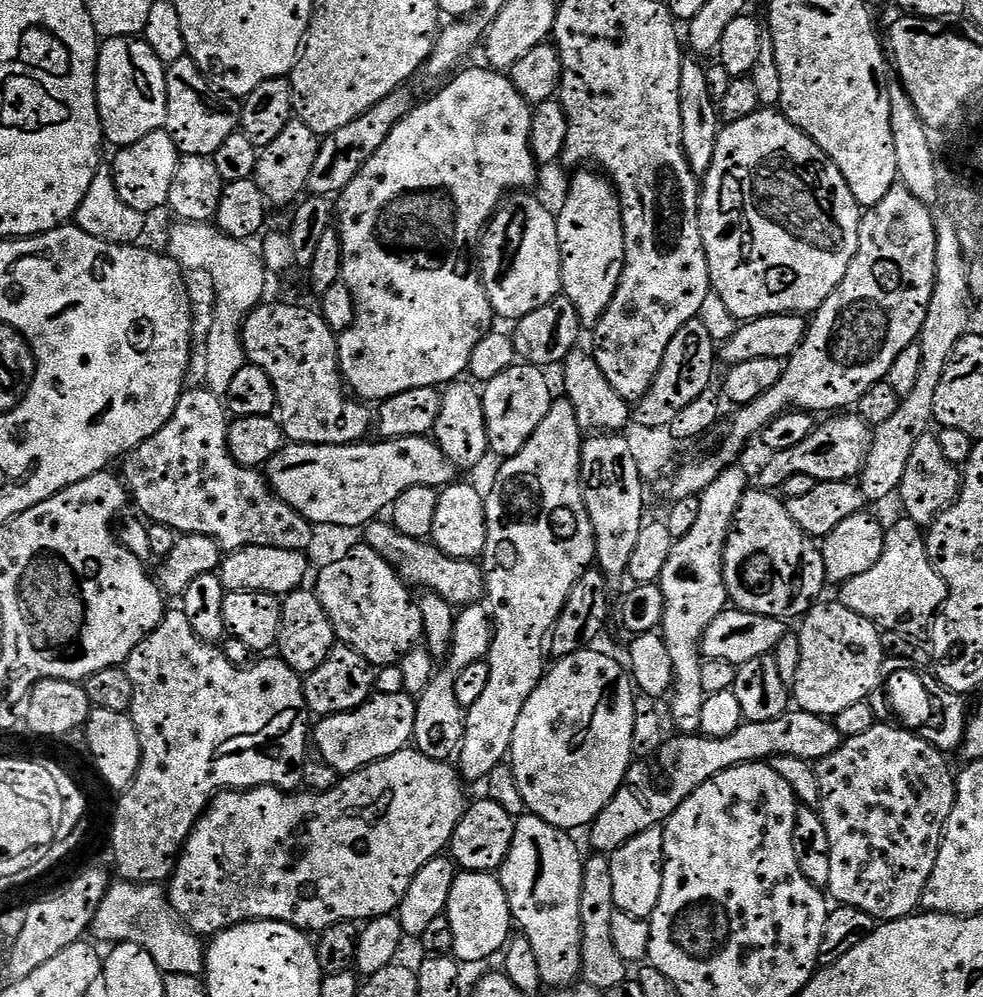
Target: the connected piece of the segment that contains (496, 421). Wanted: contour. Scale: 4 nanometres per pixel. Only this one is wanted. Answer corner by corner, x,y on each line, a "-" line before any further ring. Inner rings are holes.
517,362
511,368
502,370
498,378
483,385
486,434
493,457
507,458
519,454
552,413
554,393
544,376
547,376
545,369
538,368
535,364

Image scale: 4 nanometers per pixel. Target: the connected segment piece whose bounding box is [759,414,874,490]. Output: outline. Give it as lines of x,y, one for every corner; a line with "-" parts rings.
836,414
825,419
828,420
825,424
817,423
806,442
798,442
798,446
790,446
790,450
769,455
768,465
760,472
759,487
764,490
779,489
791,475
799,472
822,474
826,480
855,481
868,461
874,432
863,416
848,415
852,414

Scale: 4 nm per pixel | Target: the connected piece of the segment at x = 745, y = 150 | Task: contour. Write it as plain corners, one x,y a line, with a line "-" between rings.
764,106
754,114
741,120
725,123
716,137
714,158
710,162
710,170
703,173
700,190
700,233
708,259
708,273
712,279
712,292
726,304
729,314
740,322
761,319
764,316
777,318
789,314
812,314
830,298
830,294
846,278
846,270
850,270
850,262
854,262
854,254
858,254
860,241
860,221
862,209
859,202
850,194
850,186
846,178
842,178
842,170
834,166
834,162
820,149
796,124
785,118
783,111

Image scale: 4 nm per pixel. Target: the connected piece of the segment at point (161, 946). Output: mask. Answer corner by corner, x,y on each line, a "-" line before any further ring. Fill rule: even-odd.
121,879
114,882
105,889
93,911
90,936
93,941
98,940
101,955
109,955
111,946
118,943
132,942
150,954
164,974
173,969
193,971
202,958
201,951
196,951
198,940
194,932
181,922
173,901
168,898
166,886
162,882
136,884

